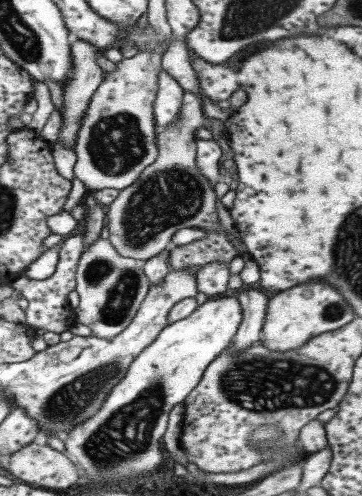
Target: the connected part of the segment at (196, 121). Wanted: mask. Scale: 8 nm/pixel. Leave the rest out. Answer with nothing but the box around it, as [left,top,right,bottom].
[105,92,242,263]

